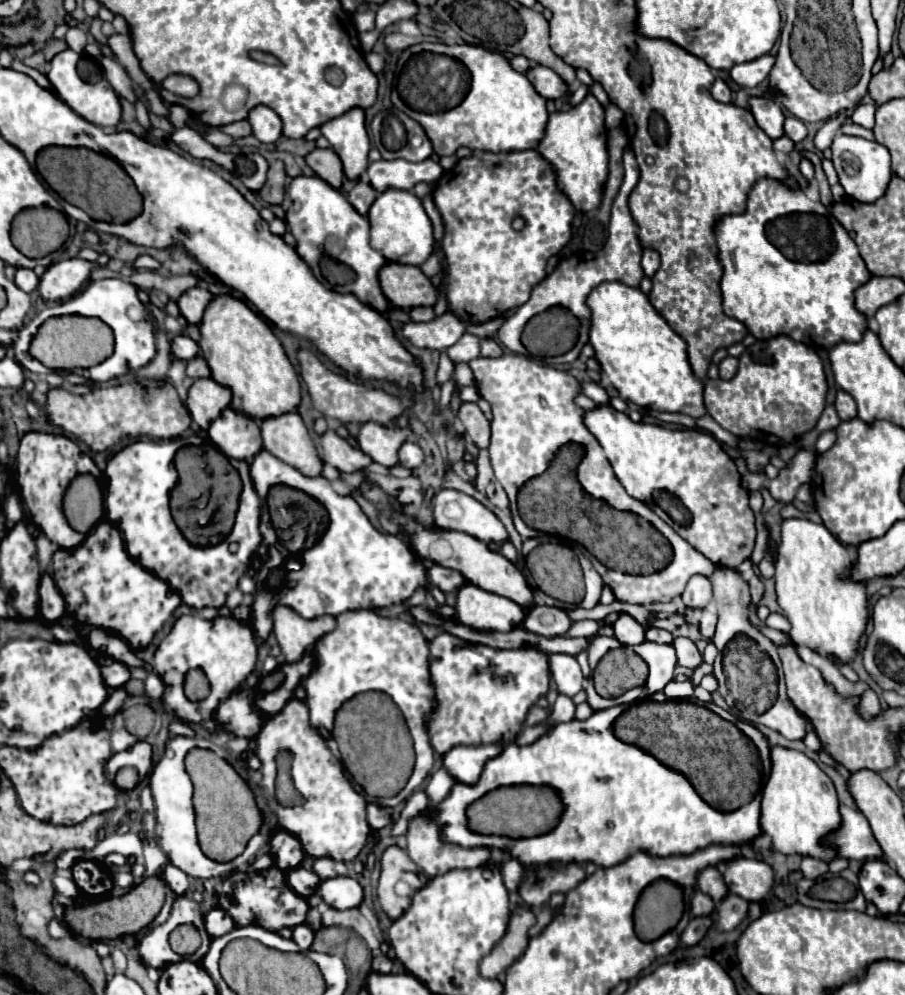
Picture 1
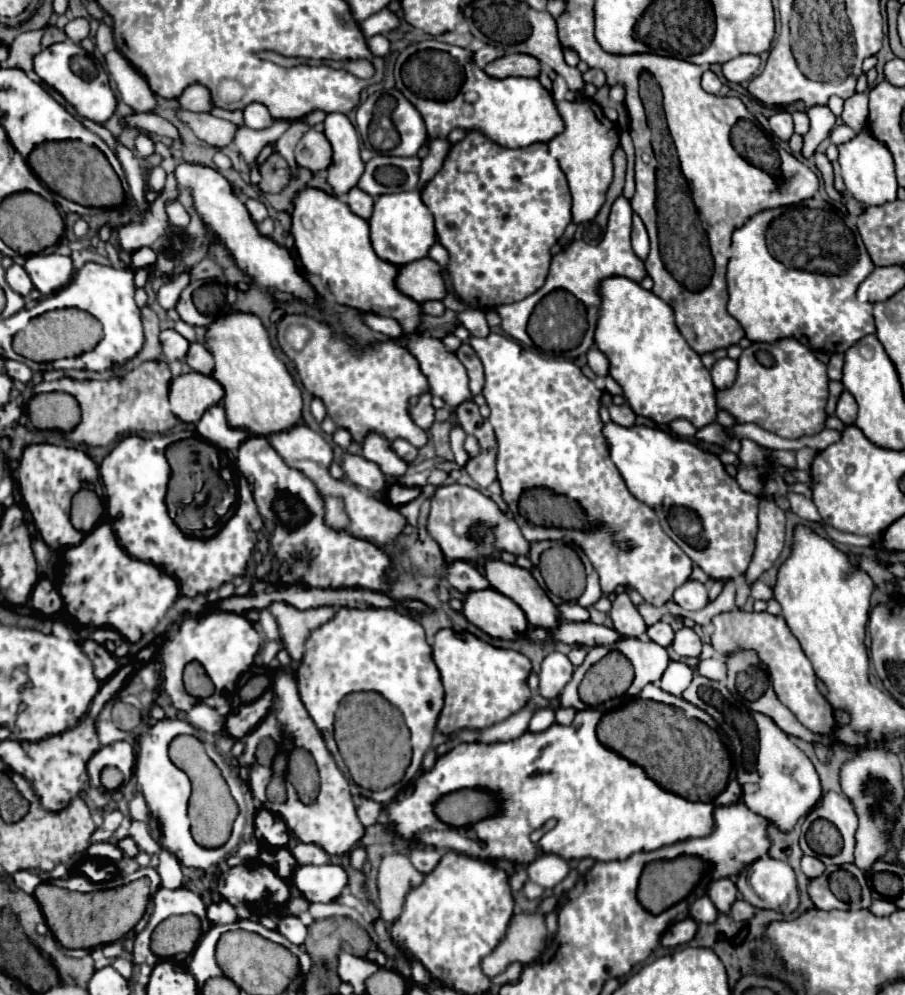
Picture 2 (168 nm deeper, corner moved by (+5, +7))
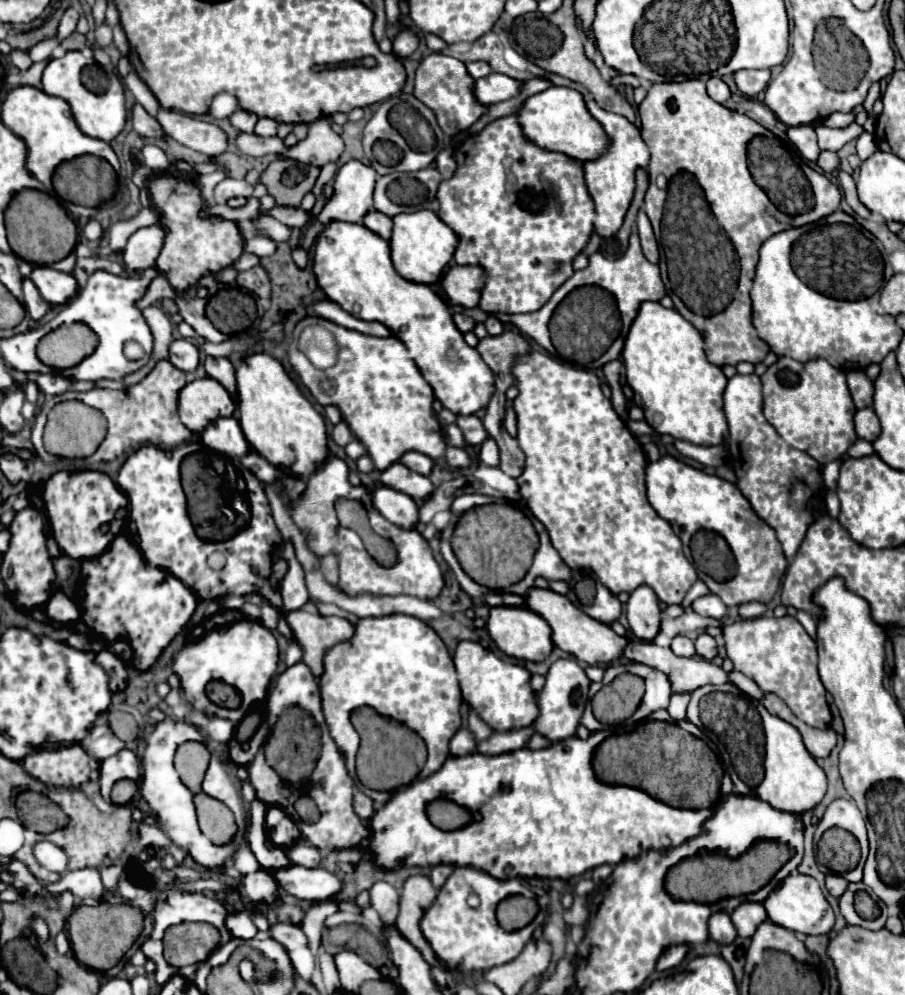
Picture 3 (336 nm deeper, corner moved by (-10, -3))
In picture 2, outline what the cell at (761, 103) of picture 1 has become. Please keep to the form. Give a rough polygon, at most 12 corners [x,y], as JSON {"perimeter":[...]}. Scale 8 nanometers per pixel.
{"perimeter":[[787,110],[769,118],[771,134],[787,142],[793,134],[793,120]]}

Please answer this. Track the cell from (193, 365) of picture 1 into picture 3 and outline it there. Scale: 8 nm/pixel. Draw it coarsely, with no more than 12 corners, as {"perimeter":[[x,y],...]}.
{"perimeter":[[228,358],[204,360],[206,374],[238,402],[236,370]]}

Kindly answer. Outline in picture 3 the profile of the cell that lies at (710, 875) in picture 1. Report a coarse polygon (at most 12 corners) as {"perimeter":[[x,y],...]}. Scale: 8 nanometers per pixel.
{"perimeter":[[742,902],[730,914],[738,936],[752,938],[768,920],[764,906]]}

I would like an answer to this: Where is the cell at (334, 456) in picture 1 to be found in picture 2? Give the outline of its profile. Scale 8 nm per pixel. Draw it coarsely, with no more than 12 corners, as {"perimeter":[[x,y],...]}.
{"perimeter":[[345,452],[341,468],[355,486],[377,494],[383,472],[371,460]]}

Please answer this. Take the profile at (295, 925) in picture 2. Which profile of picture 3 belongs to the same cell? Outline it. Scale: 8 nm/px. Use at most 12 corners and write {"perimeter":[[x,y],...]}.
{"perimeter":[[276,922],[268,936],[286,950],[308,946],[296,924]]}

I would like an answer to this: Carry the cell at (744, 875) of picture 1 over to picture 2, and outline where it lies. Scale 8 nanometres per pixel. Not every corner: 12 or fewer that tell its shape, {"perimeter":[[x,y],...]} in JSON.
{"perimeter":[[761,856],[737,876],[737,896],[789,914],[799,904],[787,862]]}

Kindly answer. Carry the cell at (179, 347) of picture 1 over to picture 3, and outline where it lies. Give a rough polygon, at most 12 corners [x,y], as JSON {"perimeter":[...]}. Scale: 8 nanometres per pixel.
{"perimeter":[[180,338],[170,344],[168,360],[182,372],[194,372],[200,352]]}

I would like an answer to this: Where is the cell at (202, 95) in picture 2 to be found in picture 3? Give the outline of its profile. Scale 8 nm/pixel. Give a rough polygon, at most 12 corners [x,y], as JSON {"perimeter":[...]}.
{"perimeter":[[220,92],[210,106],[214,118],[228,118],[238,110],[238,98]]}

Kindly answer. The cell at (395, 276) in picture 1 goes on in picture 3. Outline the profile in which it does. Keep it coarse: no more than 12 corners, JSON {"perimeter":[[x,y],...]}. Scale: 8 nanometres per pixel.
{"perimeter":[[452,266],[442,286],[452,304],[474,308],[482,266]]}

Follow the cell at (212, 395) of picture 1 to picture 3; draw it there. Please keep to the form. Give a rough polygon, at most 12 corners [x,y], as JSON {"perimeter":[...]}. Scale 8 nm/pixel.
{"perimeter":[[214,378],[180,390],[178,414],[192,432],[232,416],[230,394]]}

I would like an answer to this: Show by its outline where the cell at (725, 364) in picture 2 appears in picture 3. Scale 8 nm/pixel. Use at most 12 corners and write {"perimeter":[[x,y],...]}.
{"perimeter":[[758,374],[724,392],[736,486],[786,558],[824,508],[822,464],[762,414]]}

